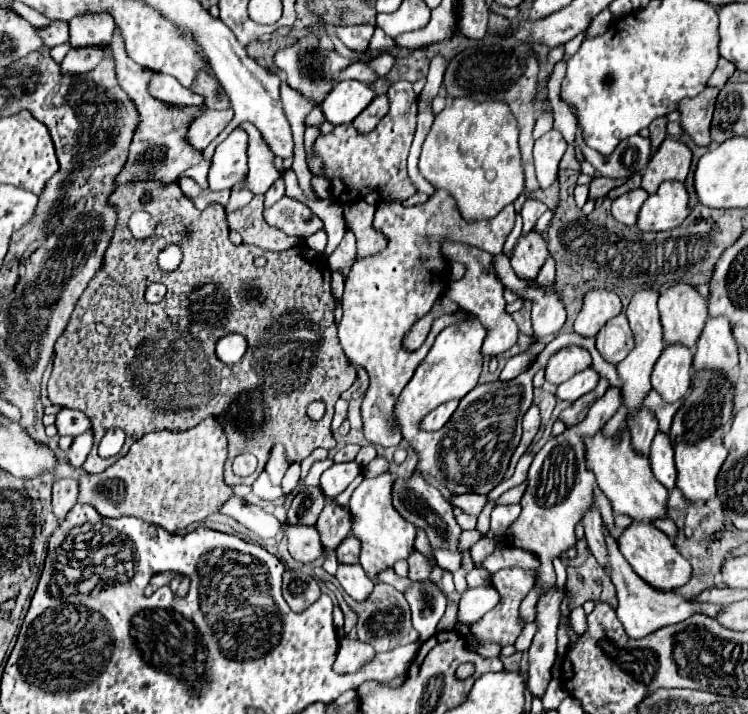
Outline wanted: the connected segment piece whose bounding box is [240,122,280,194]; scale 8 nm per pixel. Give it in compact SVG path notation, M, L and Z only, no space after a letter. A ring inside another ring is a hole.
M242 122L240 128L244 128L250 136L250 150L248 150L248 178L246 178L246 188L254 194L264 194L278 178L280 172L274 168L272 160L274 154L270 152L268 144L264 142L264 138L260 136L260 132L256 132L254 124Z

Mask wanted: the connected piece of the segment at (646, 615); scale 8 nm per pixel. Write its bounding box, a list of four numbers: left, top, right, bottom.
[602,524,720,638]

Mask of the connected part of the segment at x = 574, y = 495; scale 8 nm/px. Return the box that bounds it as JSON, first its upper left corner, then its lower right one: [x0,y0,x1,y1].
[506,386,620,623]

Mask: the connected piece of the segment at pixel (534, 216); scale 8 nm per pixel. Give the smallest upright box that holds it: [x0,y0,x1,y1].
[522,200,546,234]

